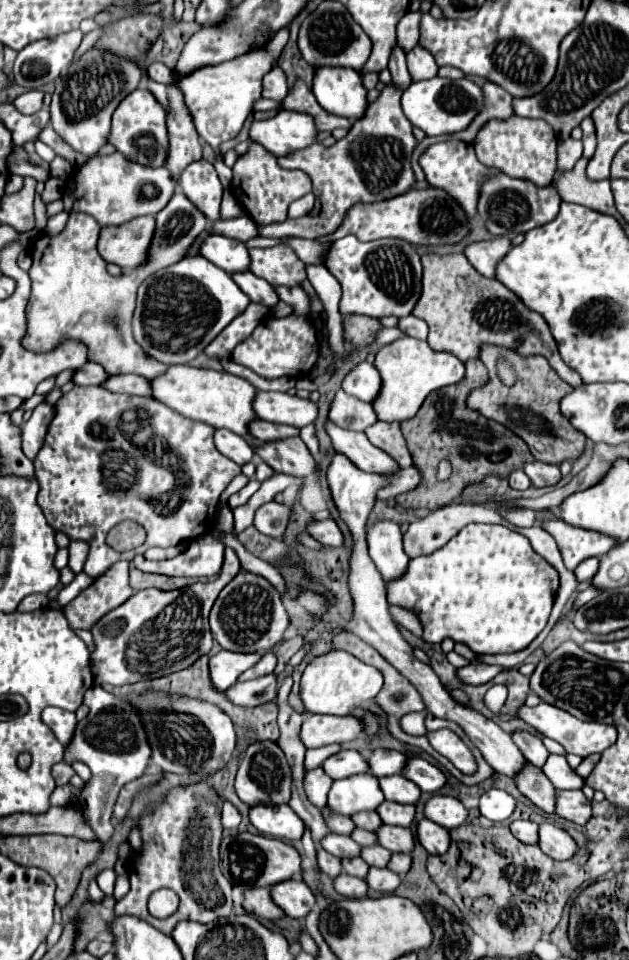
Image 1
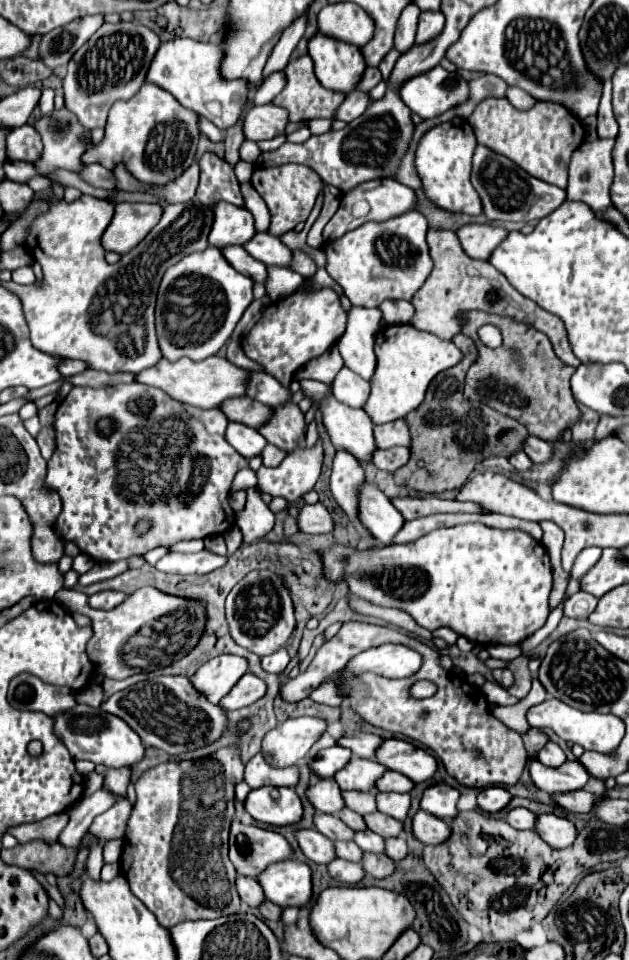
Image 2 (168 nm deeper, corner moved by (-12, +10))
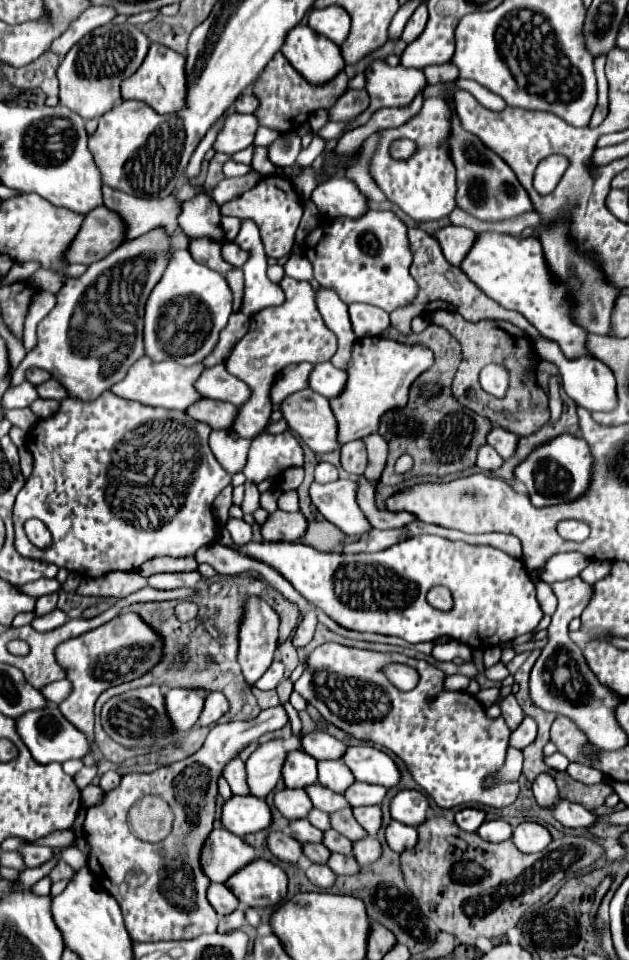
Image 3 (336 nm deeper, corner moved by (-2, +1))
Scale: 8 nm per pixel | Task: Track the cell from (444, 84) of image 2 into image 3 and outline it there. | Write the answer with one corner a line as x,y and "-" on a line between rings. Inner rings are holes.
372,60
364,74
370,112
388,106
408,106
426,84
422,70
390,66
386,60

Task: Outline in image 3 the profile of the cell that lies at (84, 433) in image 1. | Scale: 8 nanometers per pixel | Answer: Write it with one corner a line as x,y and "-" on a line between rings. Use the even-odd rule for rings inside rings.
104,392
98,400
94,402
78,402
72,398
66,398
60,402
60,410
52,414
50,418
38,420
36,426
28,432
26,436
26,446
30,454
34,456
34,468
32,476
26,480
24,488
18,492
16,504
14,504
14,548
18,550
20,556
24,558
34,558
34,560
44,560
50,564
56,564
58,568
66,568
68,572
88,576
88,578
98,578
102,574
122,570
122,572
136,572
146,560
156,558
156,556
172,556
172,558
184,558
184,556
194,556
194,552
206,544
212,544
216,538
216,518
212,514
212,502
214,498
230,484
230,474
222,470
218,460
214,458
210,446
208,446
208,436
212,428
206,426
204,422
194,422
188,414
178,412
178,410
166,410
166,408
152,408
152,406
142,406
138,402
128,402
122,400
110,392
-
28,518
38,518
46,524
46,528
52,534
52,546
48,550
36,548
26,532
24,532
24,522

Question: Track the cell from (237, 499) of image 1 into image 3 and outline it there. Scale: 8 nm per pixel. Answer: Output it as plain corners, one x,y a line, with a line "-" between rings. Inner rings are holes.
230,518
226,522
226,530
230,532
232,540
236,544
248,544
252,540
252,528
244,522
244,520
236,520
236,518

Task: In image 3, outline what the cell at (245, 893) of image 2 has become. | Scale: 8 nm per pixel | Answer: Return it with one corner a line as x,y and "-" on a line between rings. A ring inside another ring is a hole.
210,884
206,898
210,906
218,912
218,916
226,916
238,908
238,898
234,898
234,894
230,894
224,884

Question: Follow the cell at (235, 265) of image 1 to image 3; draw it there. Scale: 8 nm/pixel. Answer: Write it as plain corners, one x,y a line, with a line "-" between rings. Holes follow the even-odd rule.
198,192
194,198
186,200
182,206
182,214
178,216
180,230
188,238
214,238
218,242
224,242
222,230
220,230
220,208
218,204
206,194

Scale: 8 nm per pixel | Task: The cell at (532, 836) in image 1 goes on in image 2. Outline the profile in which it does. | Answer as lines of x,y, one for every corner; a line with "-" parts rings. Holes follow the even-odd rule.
526,807
512,809
512,811
508,813
508,817
506,817
506,821
508,821
510,825
514,825
516,829
534,829
534,827
536,827
536,819
538,819
538,815
532,813
532,811
526,809

